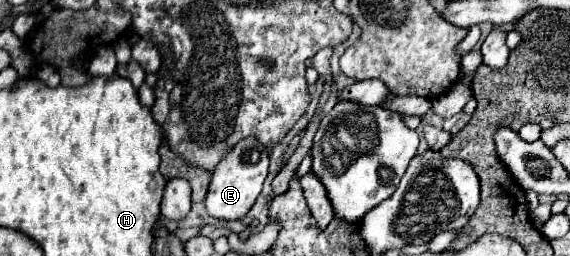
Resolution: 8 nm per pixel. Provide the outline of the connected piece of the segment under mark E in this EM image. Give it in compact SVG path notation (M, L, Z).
M242 139L240 143L236 143L236 147L232 147L230 155L224 157L214 173L212 173L212 181L210 181L210 189L206 195L206 209L212 217L218 219L244 219L246 213L252 209L256 197L262 191L262 185L268 177L268 149L258 141L258 139Z

